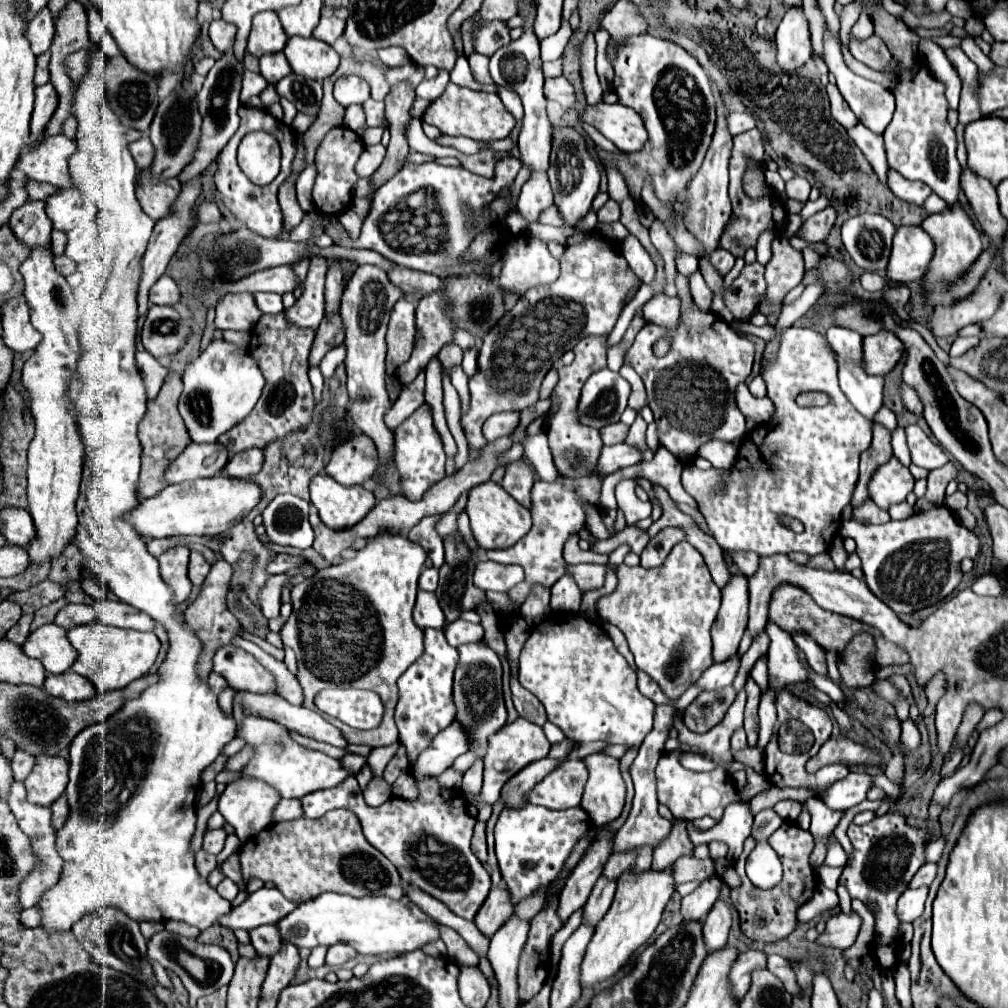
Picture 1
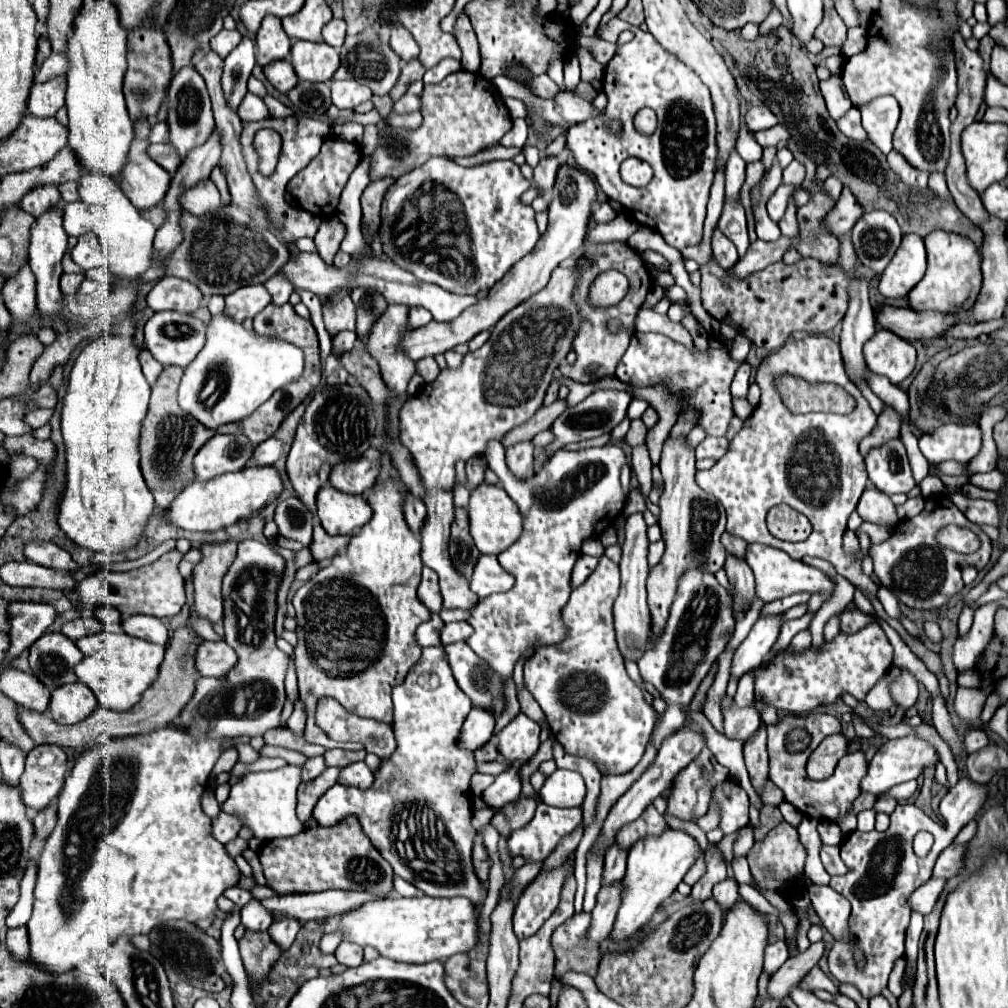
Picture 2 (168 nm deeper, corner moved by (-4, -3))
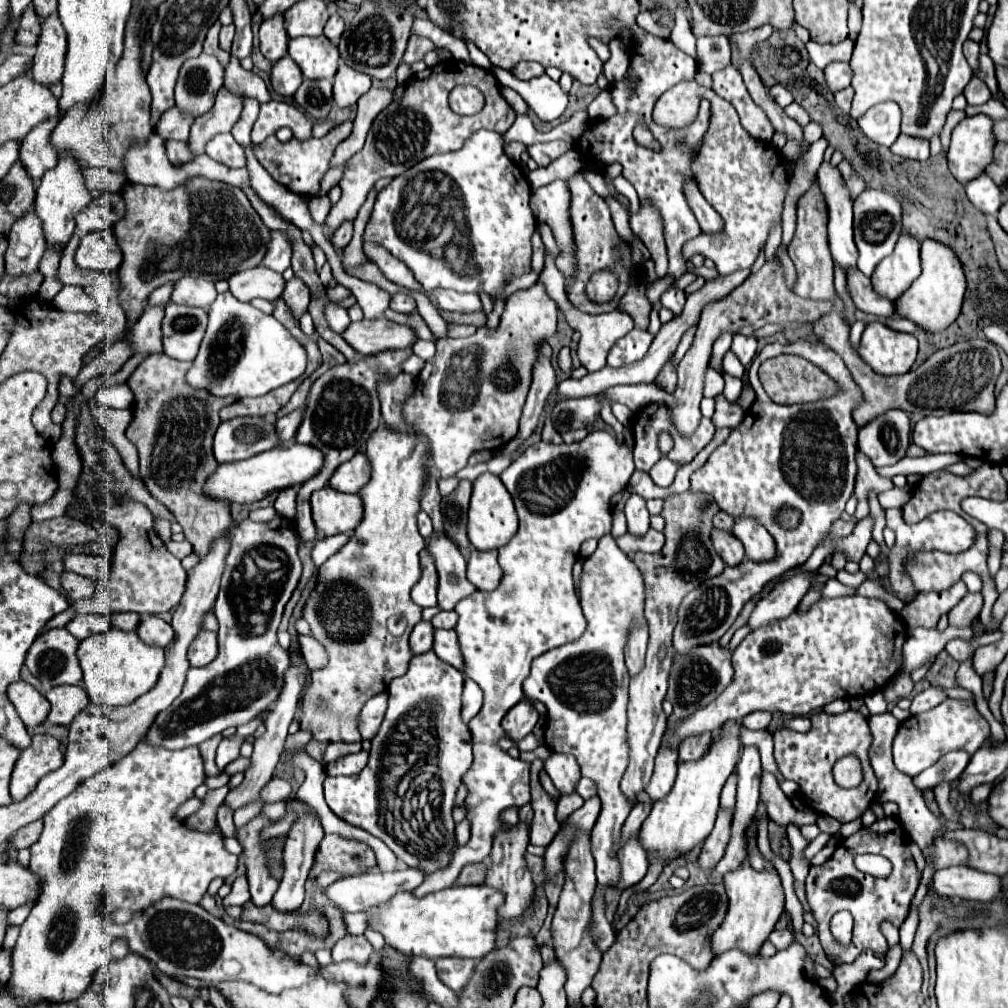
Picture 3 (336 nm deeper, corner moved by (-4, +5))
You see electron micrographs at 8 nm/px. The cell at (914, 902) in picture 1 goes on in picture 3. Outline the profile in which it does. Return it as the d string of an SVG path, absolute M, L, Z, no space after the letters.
M949 867L937 871L933 877L935 891L939 895L957 895L961 899L993 901L1001 891L1001 879L991 873L975 871L971 867Z

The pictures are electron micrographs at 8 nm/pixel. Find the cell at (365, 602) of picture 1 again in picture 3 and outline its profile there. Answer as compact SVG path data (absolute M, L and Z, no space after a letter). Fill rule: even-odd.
M381 425L381 427L371 435L371 439L367 441L365 455L367 455L367 459L369 459L369 463L371 463L373 475L371 475L371 481L359 491L359 497L363 499L363 519L361 519L361 523L355 527L355 531L353 531L351 539L347 541L347 545L345 545L341 551L337 551L333 557L329 557L329 559L319 567L317 585L315 585L315 589L311 591L311 597L307 599L305 609L303 609L303 617L305 617L305 621L307 621L309 627L311 627L311 635L313 635L313 637L327 649L327 653L329 653L329 663L327 663L325 669L311 671L311 675L309 675L309 683L307 683L305 693L303 693L301 729L303 729L303 731L309 729L309 731L313 733L313 739L325 741L325 743L331 743L331 741L345 741L345 743L359 741L359 729L357 729L357 715L359 715L359 711L363 709L363 705L367 703L367 699L371 699L373 695L385 691L387 685L391 683L391 679L401 677L401 675L407 671L407 665L409 665L409 661L411 661L411 657L413 657L413 655L411 655L411 649L409 649L409 633L411 633L411 629L415 627L415 623L421 621L421 607L415 605L415 603L411 601L411 595L409 595L409 593L411 593L413 585L419 581L419 575L421 575L419 553L425 549L425 539L423 539L423 537L419 535L419 531L417 531L417 513L419 513L419 509L421 509L421 507L419 507L419 495L423 495L423 475L427 475L427 467L423 467L423 463L429 461L429 459L427 459L427 457L429 457L427 441L419 435L419 431L409 429L409 431L401 433L401 431L395 431L395 429L391 429L391 427ZM391 615L399 615L399 617L405 619L405 631L403 631L401 635L393 635L393 633L389 631L387 619L389 619Z

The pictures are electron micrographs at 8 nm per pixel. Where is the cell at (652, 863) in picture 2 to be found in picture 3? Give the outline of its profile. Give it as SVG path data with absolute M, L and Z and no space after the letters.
M727 721L719 729L719 739L711 741L711 751L703 759L691 763L679 763L679 773L669 795L653 803L649 817L641 827L641 843L649 857L661 857L667 861L677 861L687 855L699 841L705 841L719 809L719 793L727 777L735 771L739 755L743 751L743 741L739 737L743 729L741 721Z

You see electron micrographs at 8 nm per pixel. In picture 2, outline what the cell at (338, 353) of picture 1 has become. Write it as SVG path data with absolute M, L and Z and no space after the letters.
M341 331L333 337L333 355L339 357L341 353L347 353L355 347L355 341L357 341L357 335L355 331Z

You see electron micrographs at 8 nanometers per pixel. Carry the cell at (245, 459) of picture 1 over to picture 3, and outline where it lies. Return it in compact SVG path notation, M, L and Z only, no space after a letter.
M299 407L299 409L287 413L285 417L281 417L281 419L277 421L277 431L279 431L279 437L283 439L283 443L293 441L295 433L297 433L297 429L299 429L299 425L301 425L303 411L305 411L305 407Z

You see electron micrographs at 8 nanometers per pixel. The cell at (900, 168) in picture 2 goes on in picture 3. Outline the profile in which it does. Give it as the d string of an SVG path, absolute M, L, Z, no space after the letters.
M899 135L897 141L891 145L891 151L903 159L915 159L915 161L927 161L929 159L929 141L927 139L915 139L911 135Z

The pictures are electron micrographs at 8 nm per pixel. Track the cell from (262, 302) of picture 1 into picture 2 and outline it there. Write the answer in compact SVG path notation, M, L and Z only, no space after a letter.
M277 273L275 277L271 277L271 279L265 283L265 289L269 291L273 305L283 305L283 303L287 303L287 301L289 301L289 295L293 293L291 283L289 283L281 273Z

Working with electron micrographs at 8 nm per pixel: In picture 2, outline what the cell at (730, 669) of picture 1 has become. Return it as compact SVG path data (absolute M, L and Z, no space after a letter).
M773 615L773 617L759 617L757 623L753 625L753 629L749 631L747 639L739 645L739 649L733 655L733 663L731 663L731 677L741 679L747 671L759 667L765 659L765 655L771 651L773 643L777 641L779 629L781 629L781 615Z

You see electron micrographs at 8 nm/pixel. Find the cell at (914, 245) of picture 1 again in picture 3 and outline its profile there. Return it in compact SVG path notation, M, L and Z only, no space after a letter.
M901 233L895 251L887 259L881 259L879 267L875 267L871 283L875 285L875 291L879 291L879 295L895 301L911 287L913 279L917 279L919 273L919 241L907 233Z

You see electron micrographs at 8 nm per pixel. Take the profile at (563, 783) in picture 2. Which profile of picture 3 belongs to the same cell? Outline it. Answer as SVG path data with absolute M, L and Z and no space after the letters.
M551 753L551 755L545 759L545 771L547 771L547 775L551 777L553 785L561 791L561 795L573 793L573 791L575 791L575 783L577 783L579 777L581 777L577 759L575 759L573 755Z

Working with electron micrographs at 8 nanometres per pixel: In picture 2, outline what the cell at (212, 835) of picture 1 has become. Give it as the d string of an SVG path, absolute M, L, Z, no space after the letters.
M223 811L217 819L213 819L213 835L221 845L227 845L229 841L233 841L239 829L241 829L241 821L233 815L225 815Z

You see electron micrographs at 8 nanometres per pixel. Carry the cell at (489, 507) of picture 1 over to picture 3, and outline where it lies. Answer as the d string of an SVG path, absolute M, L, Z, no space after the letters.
M483 473L473 483L473 495L471 495L471 507L469 507L469 521L467 521L467 535L475 549L479 551L491 551L499 549L505 543L511 541L511 537L517 531L517 513L513 507L513 499L501 479L491 473Z

